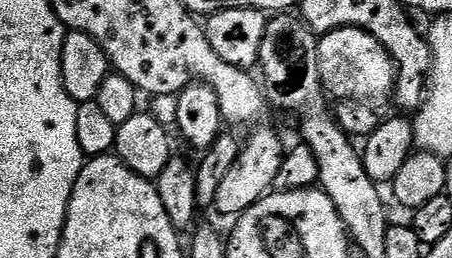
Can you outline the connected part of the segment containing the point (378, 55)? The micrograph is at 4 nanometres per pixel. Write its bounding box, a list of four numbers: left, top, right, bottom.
[317,26,397,104]

